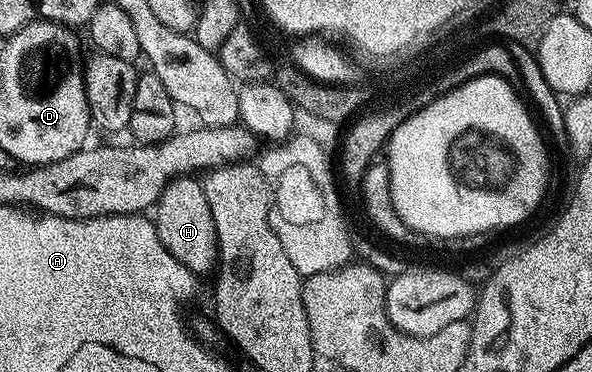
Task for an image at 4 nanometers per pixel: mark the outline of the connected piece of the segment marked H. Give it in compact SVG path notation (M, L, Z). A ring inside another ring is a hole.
M194 175L173 177L158 197L156 212L152 220L156 227L156 235L160 235L160 243L168 247L168 255L176 259L184 267L188 267L195 275L203 275L215 268L218 263L218 236L216 223L212 223L212 207L208 207L208 199L202 190L202 182Z

